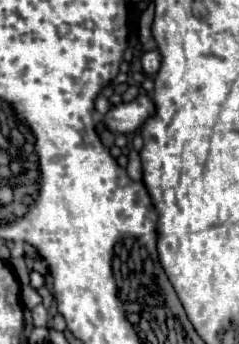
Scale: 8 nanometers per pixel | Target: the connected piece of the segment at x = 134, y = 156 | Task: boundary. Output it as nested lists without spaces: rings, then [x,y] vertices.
[[[134,149],[130,150],[128,154],[128,165],[126,167],[127,174],[133,181],[142,180],[142,165],[139,154]]]

